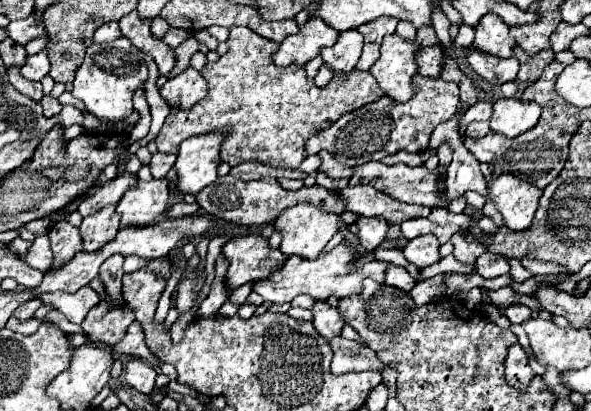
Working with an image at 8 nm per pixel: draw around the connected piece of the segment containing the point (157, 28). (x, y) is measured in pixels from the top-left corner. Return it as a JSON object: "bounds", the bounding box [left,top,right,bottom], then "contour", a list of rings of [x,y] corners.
{"bounds":[151,16,171,38],"contour":[[[159,16],[151,20],[151,34],[153,34],[155,38],[163,38],[169,28],[171,28],[171,26],[169,26],[163,18],[159,18]]]}

